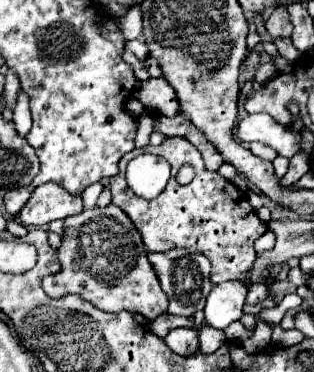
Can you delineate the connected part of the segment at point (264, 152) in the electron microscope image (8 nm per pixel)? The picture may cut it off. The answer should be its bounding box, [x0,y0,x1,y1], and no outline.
[248,143,278,161]

